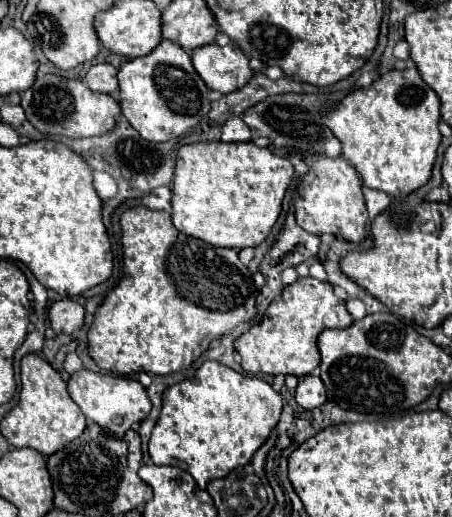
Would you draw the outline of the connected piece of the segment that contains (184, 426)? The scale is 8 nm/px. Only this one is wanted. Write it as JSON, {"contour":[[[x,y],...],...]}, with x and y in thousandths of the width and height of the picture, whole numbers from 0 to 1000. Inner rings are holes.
{"contour":[[[454,696],[436,712],[427,731],[414,731],[405,739],[365,750],[361,789],[325,863],[330,882],[343,897],[374,897],[418,913],[431,925],[436,940],[454,944],[462,928],[498,921],[524,901],[551,897],[564,870],[586,859],[600,832],[613,824],[622,805],[622,785],[626,785],[622,762],[608,758],[582,731],[529,723],[485,700]]]}

